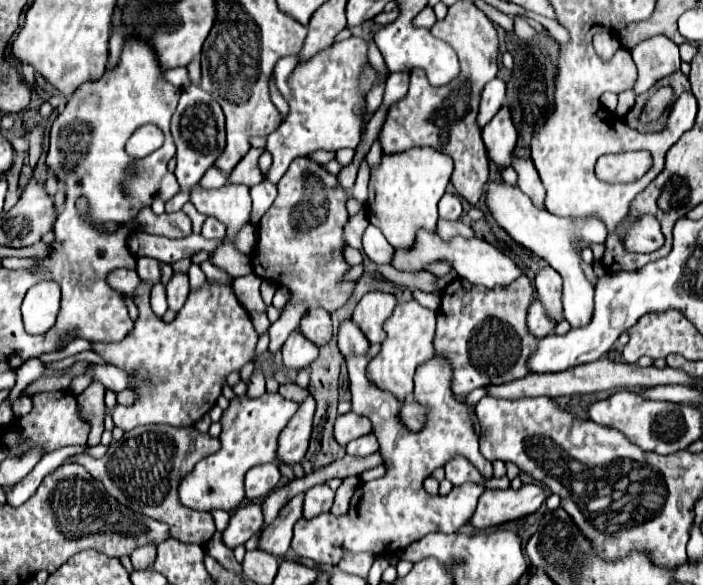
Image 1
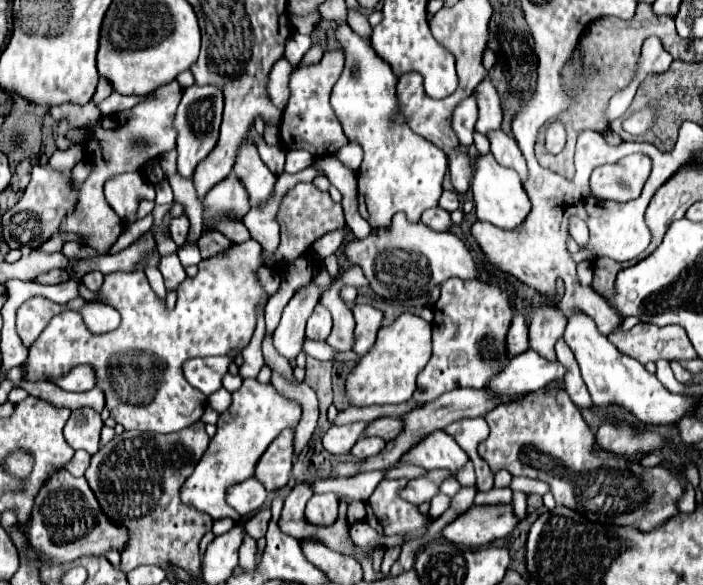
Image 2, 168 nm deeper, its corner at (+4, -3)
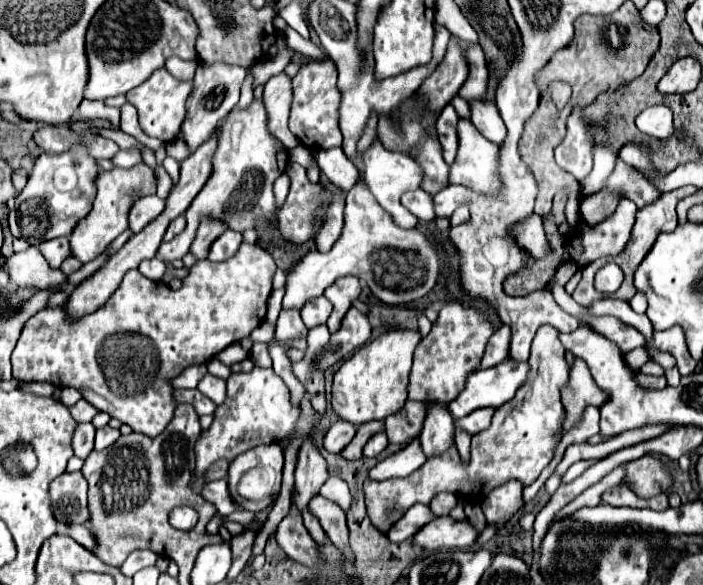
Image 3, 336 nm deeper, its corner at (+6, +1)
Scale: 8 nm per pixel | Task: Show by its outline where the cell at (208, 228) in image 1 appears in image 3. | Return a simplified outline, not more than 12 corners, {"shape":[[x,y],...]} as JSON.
{"shape":[[226,230],[208,250],[208,260],[220,262],[236,252],[240,232]]}

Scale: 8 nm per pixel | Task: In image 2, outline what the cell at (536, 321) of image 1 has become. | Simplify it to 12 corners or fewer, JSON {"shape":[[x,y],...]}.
{"shape":[[516,314],[506,336],[506,352],[518,356],[528,348],[528,324]]}

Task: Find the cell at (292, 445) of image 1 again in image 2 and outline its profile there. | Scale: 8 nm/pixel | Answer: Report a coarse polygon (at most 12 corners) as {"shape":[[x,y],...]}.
{"shape":[[284,430],[258,460],[266,492],[288,484],[294,430]]}

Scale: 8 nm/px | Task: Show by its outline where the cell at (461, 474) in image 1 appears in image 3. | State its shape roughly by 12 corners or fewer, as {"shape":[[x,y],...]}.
{"shape":[[428,402],[420,434],[426,458],[454,446],[454,420],[448,408]]}

